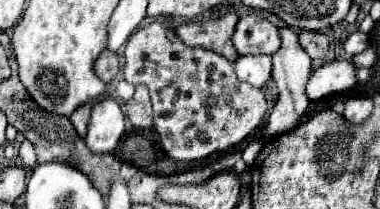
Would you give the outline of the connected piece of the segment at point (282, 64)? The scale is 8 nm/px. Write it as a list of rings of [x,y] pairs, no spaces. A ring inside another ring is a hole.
[[[283,26],[283,28],[279,28],[279,34],[281,34],[281,48],[271,56],[273,58],[271,78],[275,80],[277,88],[279,88],[279,98],[277,98],[277,102],[271,110],[271,116],[267,120],[267,126],[265,126],[267,136],[283,134],[283,132],[291,130],[293,126],[297,126],[301,116],[305,114],[305,110],[309,106],[309,98],[305,98],[305,82],[307,82],[309,72],[311,72],[311,58],[301,48],[295,30],[291,30],[289,26]]]

